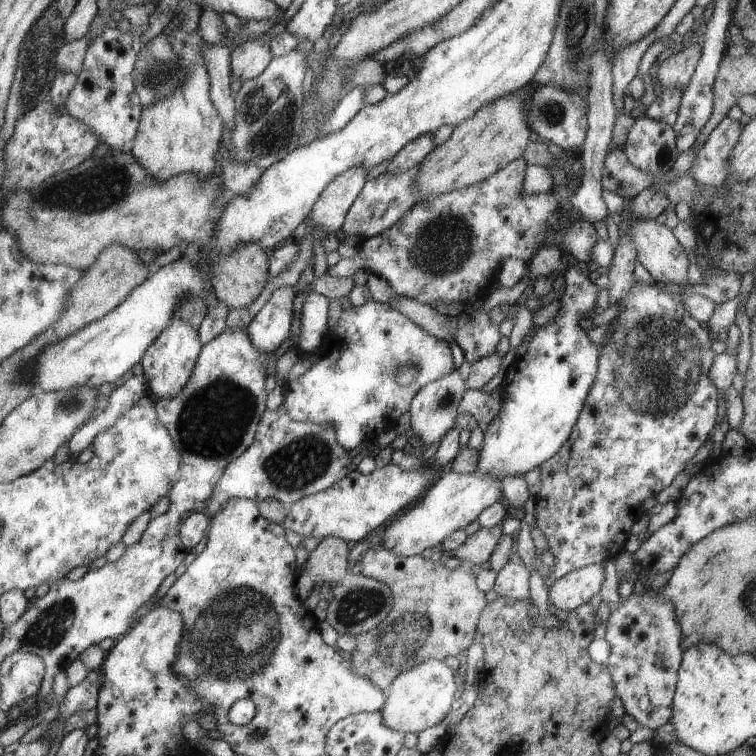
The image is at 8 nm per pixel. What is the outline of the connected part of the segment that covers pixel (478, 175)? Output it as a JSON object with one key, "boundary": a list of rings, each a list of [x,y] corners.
{"boundary":[[[504,94],[502,98],[483,106],[460,126],[455,126],[448,140],[435,147],[419,164],[415,204],[488,180],[492,174],[522,157],[532,136],[524,120],[526,114],[522,104],[524,100],[518,94]]]}

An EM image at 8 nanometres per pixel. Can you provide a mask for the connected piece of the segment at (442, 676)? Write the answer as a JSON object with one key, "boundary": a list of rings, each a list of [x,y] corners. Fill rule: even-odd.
{"boundary":[[[426,660],[400,674],[392,682],[392,690],[387,692],[387,702],[384,702],[380,710],[384,724],[394,732],[417,735],[422,730],[442,722],[459,696],[454,674],[456,671],[444,660]]]}

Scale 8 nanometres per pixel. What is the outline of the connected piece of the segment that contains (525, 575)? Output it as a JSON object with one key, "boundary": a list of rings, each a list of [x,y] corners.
{"boundary":[[[512,563],[504,565],[497,572],[494,588],[498,597],[509,598],[512,600],[528,600],[530,591],[528,578],[530,578],[531,568],[524,564]]]}

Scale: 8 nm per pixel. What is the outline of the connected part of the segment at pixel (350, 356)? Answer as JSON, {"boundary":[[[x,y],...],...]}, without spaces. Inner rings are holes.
{"boundary":[[[367,301],[363,306],[352,305],[346,310],[342,309],[336,326],[330,328],[328,336],[332,340],[324,342],[324,348],[322,348],[324,356],[320,356],[320,360],[316,361],[312,368],[299,378],[288,380],[284,385],[282,405],[288,410],[291,418],[298,422],[314,422],[334,426],[339,443],[346,450],[354,450],[369,439],[374,442],[378,434],[394,428],[400,416],[408,412],[416,392],[420,392],[430,382],[448,376],[450,372],[454,371],[450,346],[428,334],[413,319],[400,314],[400,311],[390,306],[389,303]],[[408,364],[416,366],[418,372],[416,372],[412,384],[400,386],[398,370]]]}

